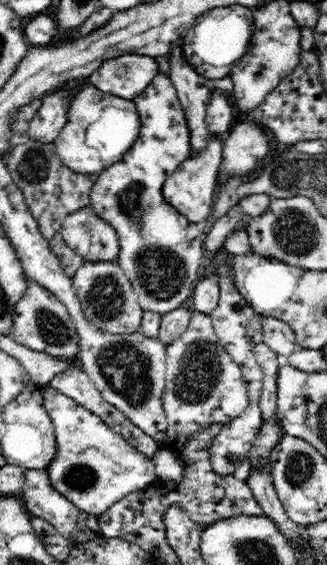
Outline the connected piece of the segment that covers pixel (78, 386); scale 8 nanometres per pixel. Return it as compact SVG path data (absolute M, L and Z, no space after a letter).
M78 366L67 369L65 373L55 376L50 383L47 382L42 387L43 389L45 387L59 389L61 393L73 398L83 405L85 409L89 409L103 418L115 431L118 431L119 427L125 423L125 419L127 419L122 411L119 411L103 399L100 391L91 383L87 373Z

